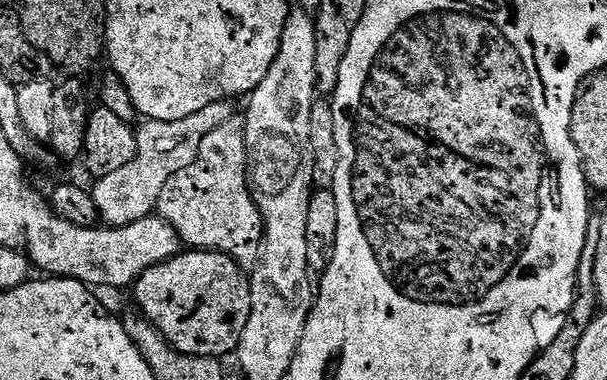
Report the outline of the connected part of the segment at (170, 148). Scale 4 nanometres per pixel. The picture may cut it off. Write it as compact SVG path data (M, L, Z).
M223 100L198 110L198 114L190 114L190 118L174 122L144 120L136 132L137 153L134 160L120 170L97 179L96 188L91 189L103 223L113 228L121 228L130 222L138 222L153 215L156 212L158 198L162 198L162 189L166 187L166 182L174 178L178 170L186 170L186 166L190 166L194 158L198 158L202 138L206 138L210 130L218 130L222 122L233 119L232 106L229 101Z

